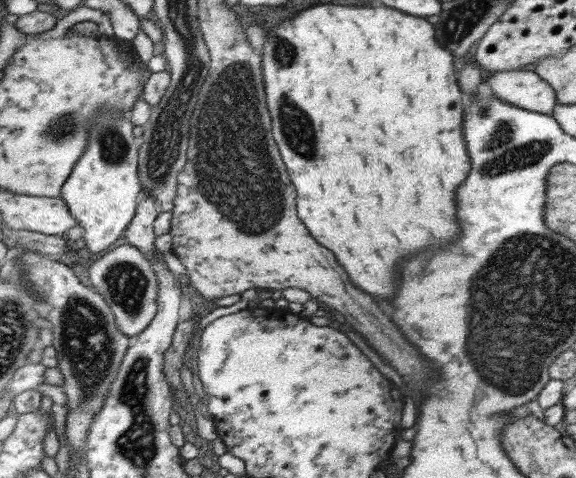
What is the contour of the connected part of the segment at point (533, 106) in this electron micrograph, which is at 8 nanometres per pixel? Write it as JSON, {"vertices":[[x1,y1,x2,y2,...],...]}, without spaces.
{"vertices":[[510,70,485,73,483,82,493,89,495,97,522,110,550,116,556,105,554,89,534,72]]}

